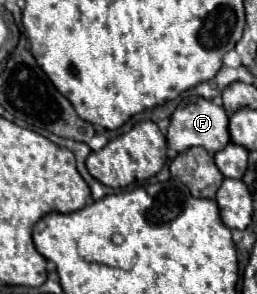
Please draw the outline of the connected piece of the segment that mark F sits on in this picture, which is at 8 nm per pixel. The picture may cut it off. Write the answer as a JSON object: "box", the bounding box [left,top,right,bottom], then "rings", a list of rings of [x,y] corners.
{"box":[166,97,230,153],"rings":[[[198,97],[196,103],[178,107],[172,113],[170,127],[166,131],[166,141],[168,141],[168,147],[174,149],[174,151],[178,151],[178,153],[180,151],[186,151],[188,147],[194,147],[194,145],[200,145],[206,151],[216,153],[216,151],[220,151],[222,147],[226,147],[230,143],[230,135],[228,135],[228,115],[226,115],[226,111],[222,107],[214,105],[212,101]]]}

